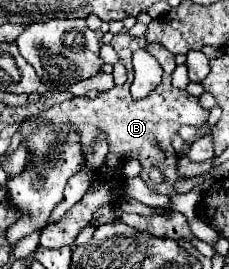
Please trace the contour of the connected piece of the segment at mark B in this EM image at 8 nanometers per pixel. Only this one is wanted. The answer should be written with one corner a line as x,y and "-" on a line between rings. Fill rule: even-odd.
121,32
117,34
113,40
111,40
111,46
115,48
117,56
119,56
119,62
127,68
129,72
129,78
123,86
113,86
111,90
99,94
95,100
83,96
83,98
71,98
63,104
57,104
45,112
39,114
39,122
43,122
43,126
53,126
57,134
63,134
63,130
67,130
67,126
75,126
79,130
79,136
81,136
81,146
83,146
83,154
87,156
91,152
91,146
95,144
97,136
99,134
107,134
107,140
109,140
109,154
105,156
103,160
103,166
99,166
95,170
97,174
97,180
99,180
99,186
91,192
87,192
71,210
65,212
65,216
55,222
55,224
49,224
47,228
41,230
41,246
43,248
61,248
65,244
73,244
77,234
81,232
81,228
85,228
91,218
95,216
95,212
103,206
113,206
117,202
117,192
119,188
125,184
125,174
123,174
123,168
129,160
139,160
141,164
141,172
139,176
149,182
149,176
147,176
147,170
151,166
157,166
163,174
165,174
165,184
155,188
157,192
161,194
177,194
175,190
175,182
177,180
185,180
183,176
177,176
177,154
171,146
173,138
179,134
179,128
185,126
185,124
197,124
197,126
203,126
209,118
209,110
205,110
201,104
199,104
199,98
191,96
189,92
185,90
175,90
171,86
171,75
175,70
175,56
169,54
163,46
149,46
145,42
145,38
133,38
129,36
127,32
-
139,48
145,48
149,50
157,62
161,64
163,68
163,80
161,84
145,98
145,100
133,100
131,94
129,94
129,86
131,86
131,80
133,80
133,70
131,70
131,54

